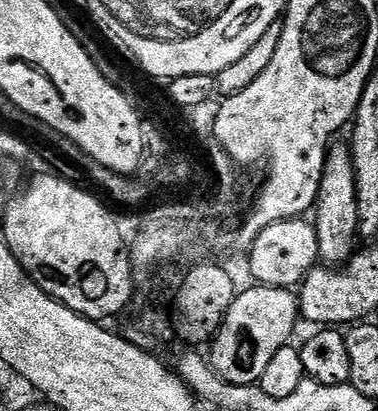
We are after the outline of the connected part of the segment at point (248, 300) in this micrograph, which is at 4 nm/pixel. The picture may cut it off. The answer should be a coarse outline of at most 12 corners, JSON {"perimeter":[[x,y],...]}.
{"perimeter":[[283,287],[238,290],[211,340],[211,366],[260,384],[299,324]]}

